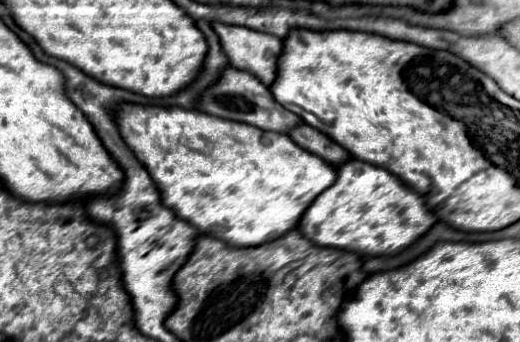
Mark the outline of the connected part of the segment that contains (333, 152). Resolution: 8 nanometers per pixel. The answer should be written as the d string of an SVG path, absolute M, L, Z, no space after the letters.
M305 124L305 126L293 126L293 128L289 128L287 136L289 136L295 144L299 144L301 148L317 154L319 158L327 160L329 164L341 164L341 162L345 162L345 160L351 158L345 148L341 148L341 146L335 144L329 136L325 136L323 132L311 128L311 126L307 126L307 124Z

